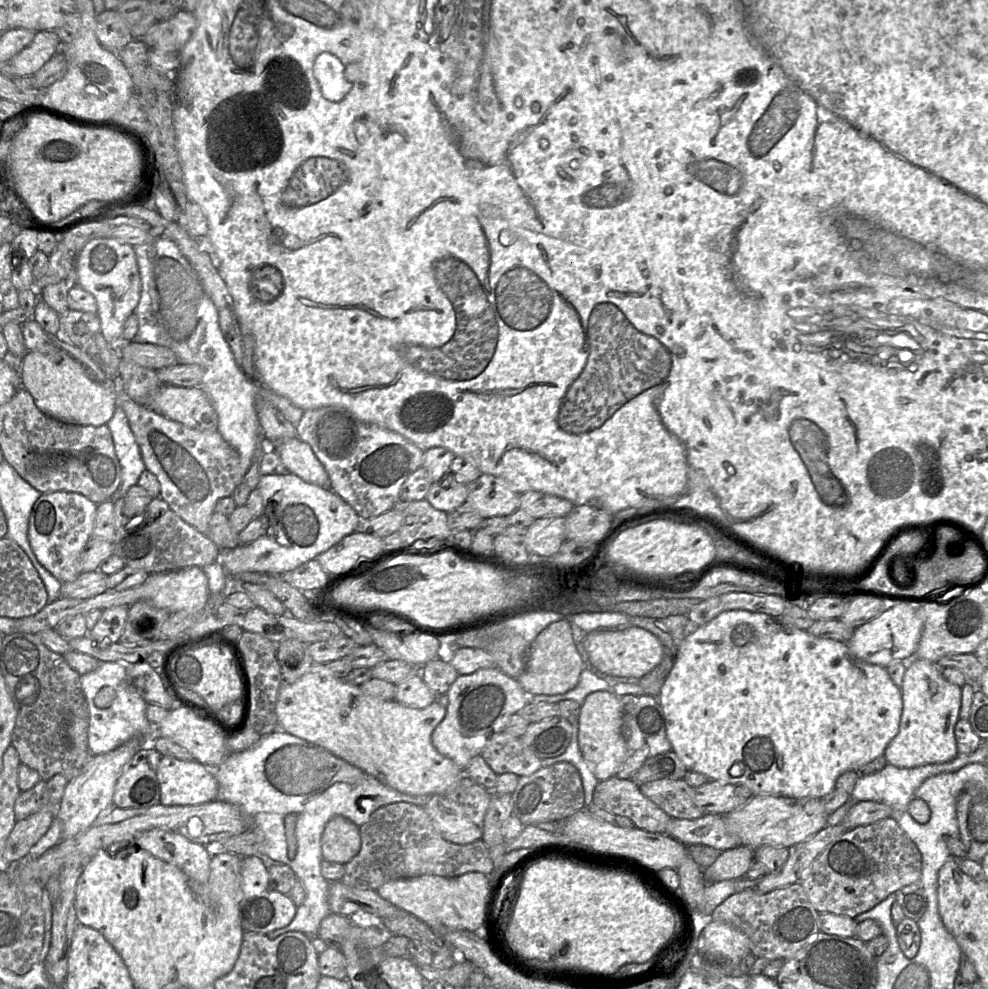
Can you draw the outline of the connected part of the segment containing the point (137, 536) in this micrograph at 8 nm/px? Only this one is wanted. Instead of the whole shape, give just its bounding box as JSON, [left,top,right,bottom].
[114,496,220,574]

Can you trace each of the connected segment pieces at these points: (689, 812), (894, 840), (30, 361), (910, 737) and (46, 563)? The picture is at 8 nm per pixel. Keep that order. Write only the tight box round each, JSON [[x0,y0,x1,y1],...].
[[639,779,705,819],[799,817,922,918],[21,351,116,425],[884,658,961,768],[30,491,97,583]]

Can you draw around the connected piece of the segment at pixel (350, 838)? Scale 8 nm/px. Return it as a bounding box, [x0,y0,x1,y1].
[321,815,361,864]

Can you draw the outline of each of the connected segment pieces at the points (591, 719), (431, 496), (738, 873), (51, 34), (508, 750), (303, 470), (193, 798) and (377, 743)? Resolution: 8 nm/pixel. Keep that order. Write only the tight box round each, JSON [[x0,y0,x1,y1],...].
[[578,690,626,781],[426,472,469,513],[703,846,754,883],[9,31,60,76],[480,732,542,776],[274,437,330,488],[156,756,219,805],[276,664,464,796]]

